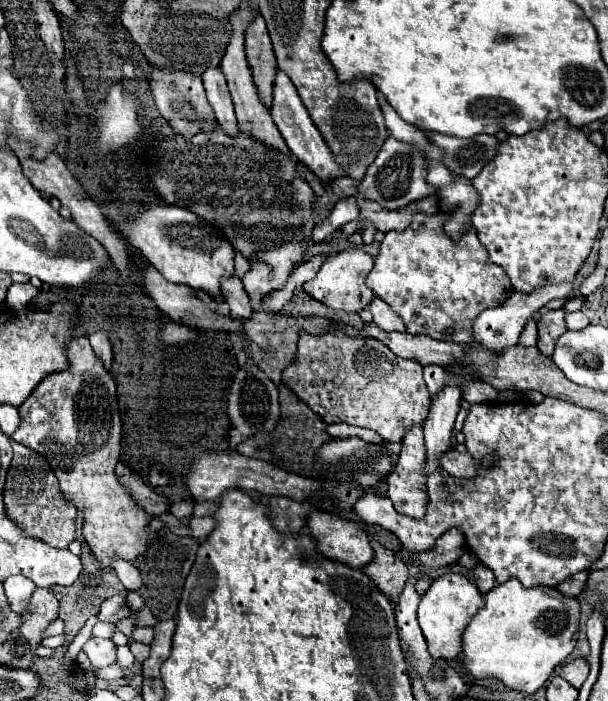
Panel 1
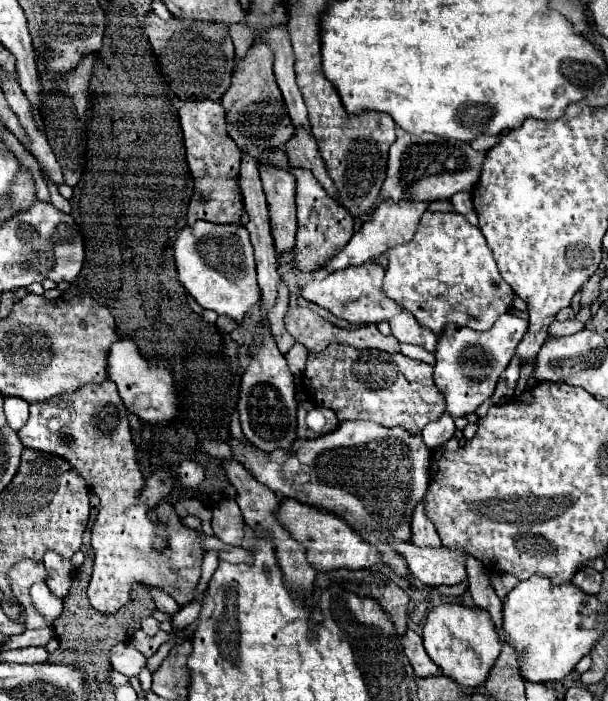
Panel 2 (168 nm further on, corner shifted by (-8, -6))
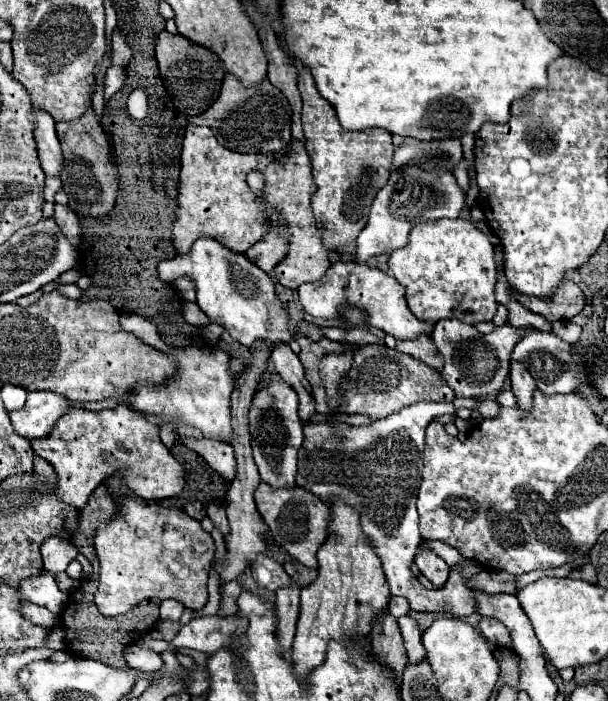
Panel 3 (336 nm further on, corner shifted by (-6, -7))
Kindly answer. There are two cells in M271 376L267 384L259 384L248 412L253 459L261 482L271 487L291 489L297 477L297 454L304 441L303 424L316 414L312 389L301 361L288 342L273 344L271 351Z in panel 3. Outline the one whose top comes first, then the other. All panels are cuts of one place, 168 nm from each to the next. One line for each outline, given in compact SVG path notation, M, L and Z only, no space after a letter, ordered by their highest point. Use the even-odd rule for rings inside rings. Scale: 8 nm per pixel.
M288 342L273 344L270 367L282 376L284 382L289 383L298 396L298 414L303 424L309 422L316 414L312 389L301 361L290 348Z
M275 370L271 371L267 384L259 384L248 412L248 428L251 437L253 459L261 482L271 487L291 489L297 477L297 454L304 441L303 422L298 414L298 396L289 383Z

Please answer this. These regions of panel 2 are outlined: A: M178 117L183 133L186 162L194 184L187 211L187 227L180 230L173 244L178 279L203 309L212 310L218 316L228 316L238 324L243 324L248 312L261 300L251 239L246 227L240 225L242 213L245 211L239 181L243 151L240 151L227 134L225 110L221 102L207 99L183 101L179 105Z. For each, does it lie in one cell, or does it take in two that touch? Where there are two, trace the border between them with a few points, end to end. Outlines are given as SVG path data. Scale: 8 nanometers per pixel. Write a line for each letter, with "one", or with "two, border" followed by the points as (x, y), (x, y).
A: two, border (239, 225), (235, 223), (213, 223), (204, 219), (198, 219), (193, 224), (187, 226)

